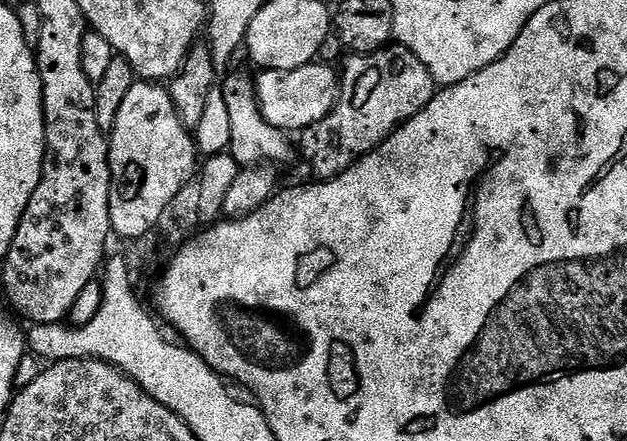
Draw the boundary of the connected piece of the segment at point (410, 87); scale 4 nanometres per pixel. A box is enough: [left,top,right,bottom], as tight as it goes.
[300,45,436,180]

